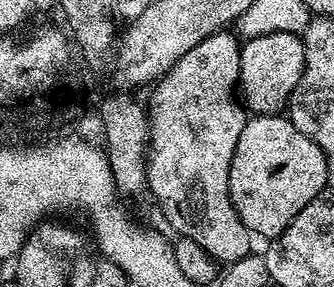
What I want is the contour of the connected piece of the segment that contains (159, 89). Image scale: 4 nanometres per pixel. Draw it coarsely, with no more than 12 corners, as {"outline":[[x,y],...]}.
{"outline":[[203,38],[147,100],[145,182],[221,266],[251,252],[229,197],[241,44]]}

